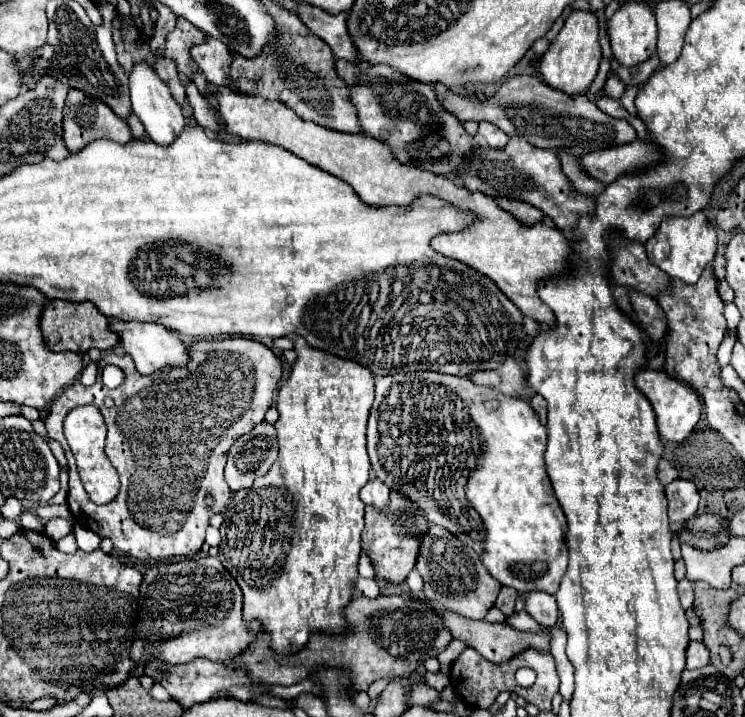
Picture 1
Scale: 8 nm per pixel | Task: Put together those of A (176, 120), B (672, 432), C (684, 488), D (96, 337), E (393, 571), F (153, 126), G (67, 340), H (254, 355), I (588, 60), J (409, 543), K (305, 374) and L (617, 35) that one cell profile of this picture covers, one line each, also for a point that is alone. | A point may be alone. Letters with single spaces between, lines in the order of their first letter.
A F
B
C
D G
E J
H
I
K
L

